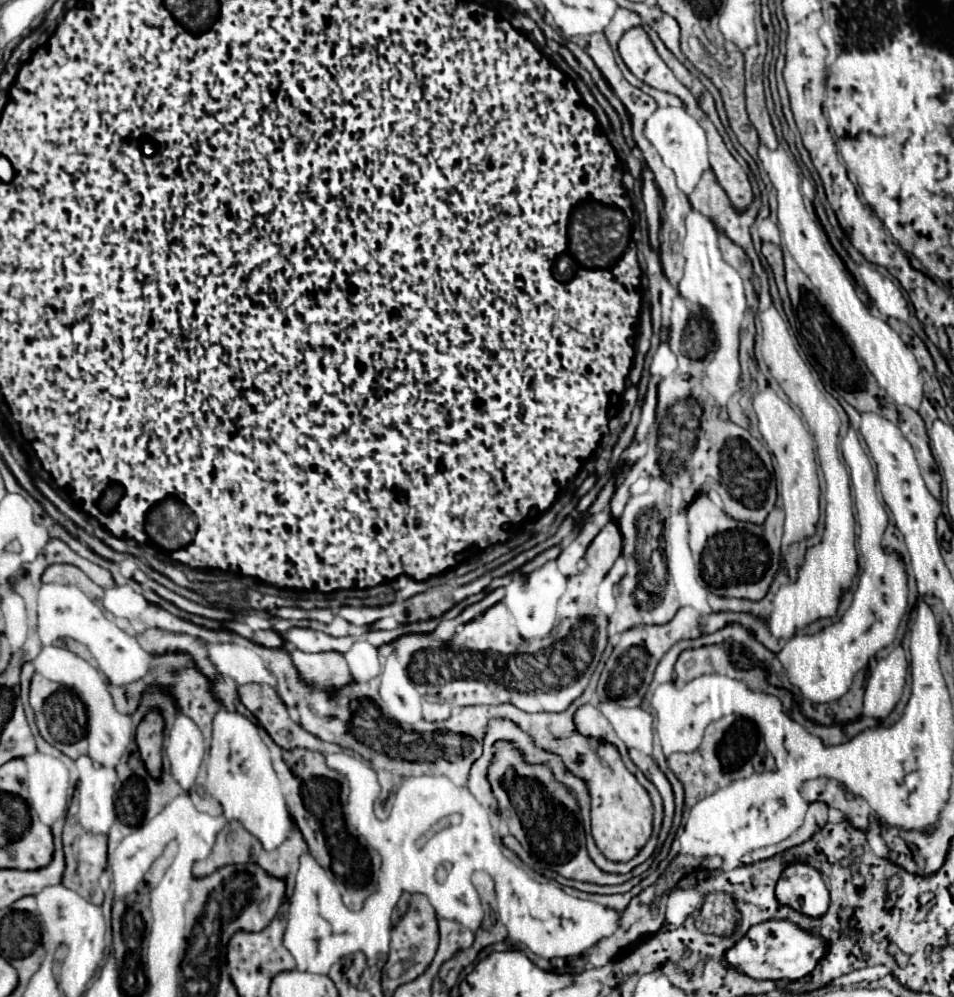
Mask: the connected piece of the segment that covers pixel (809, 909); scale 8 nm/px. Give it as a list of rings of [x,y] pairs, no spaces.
[[[792,863],[784,869],[776,883],[776,899],[810,917],[820,917],[828,911],[830,895],[818,869],[808,863]]]

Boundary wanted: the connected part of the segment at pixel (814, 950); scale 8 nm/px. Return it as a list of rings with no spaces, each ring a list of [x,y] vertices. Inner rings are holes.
[[[772,919],[750,927],[750,931],[740,939],[728,953],[726,961],[732,967],[740,967],[752,979],[770,979],[770,981],[798,981],[818,965],[818,959],[826,955],[826,943],[820,935],[814,935],[788,919]]]

